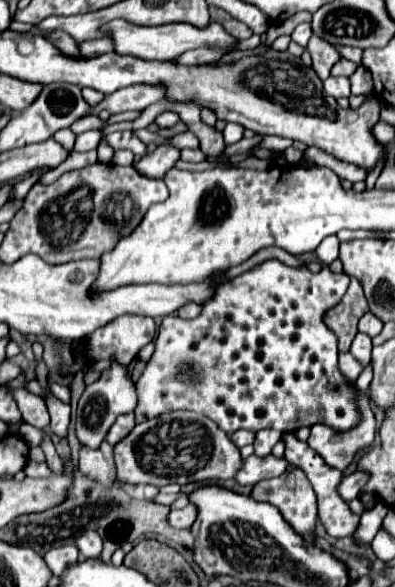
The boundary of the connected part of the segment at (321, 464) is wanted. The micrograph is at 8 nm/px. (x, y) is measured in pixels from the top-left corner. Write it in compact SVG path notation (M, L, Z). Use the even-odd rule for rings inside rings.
M285 432L285 434L281 436L281 442L285 444L285 458L287 458L287 462L299 466L299 468L307 474L309 482L313 484L313 490L315 490L315 494L317 494L317 504L319 504L319 520L321 520L321 524L325 526L327 534L331 534L331 536L335 536L335 538L353 536L353 534L357 532L357 526L359 526L359 520L361 520L361 518L351 512L349 504L347 504L347 502L339 496L339 492L337 492L337 488L339 488L339 484L341 484L341 480L343 480L341 470L333 470L333 466L329 466L307 442L299 440L299 438L295 436L295 432Z

